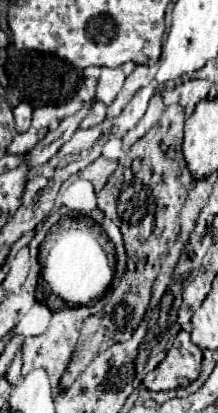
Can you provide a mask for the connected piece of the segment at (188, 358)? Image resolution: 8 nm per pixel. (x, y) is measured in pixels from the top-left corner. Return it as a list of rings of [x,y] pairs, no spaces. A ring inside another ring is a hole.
[[[179,331],[165,361],[161,361],[143,379],[149,391],[169,391],[193,383],[202,368],[202,350],[189,339],[187,331]]]

